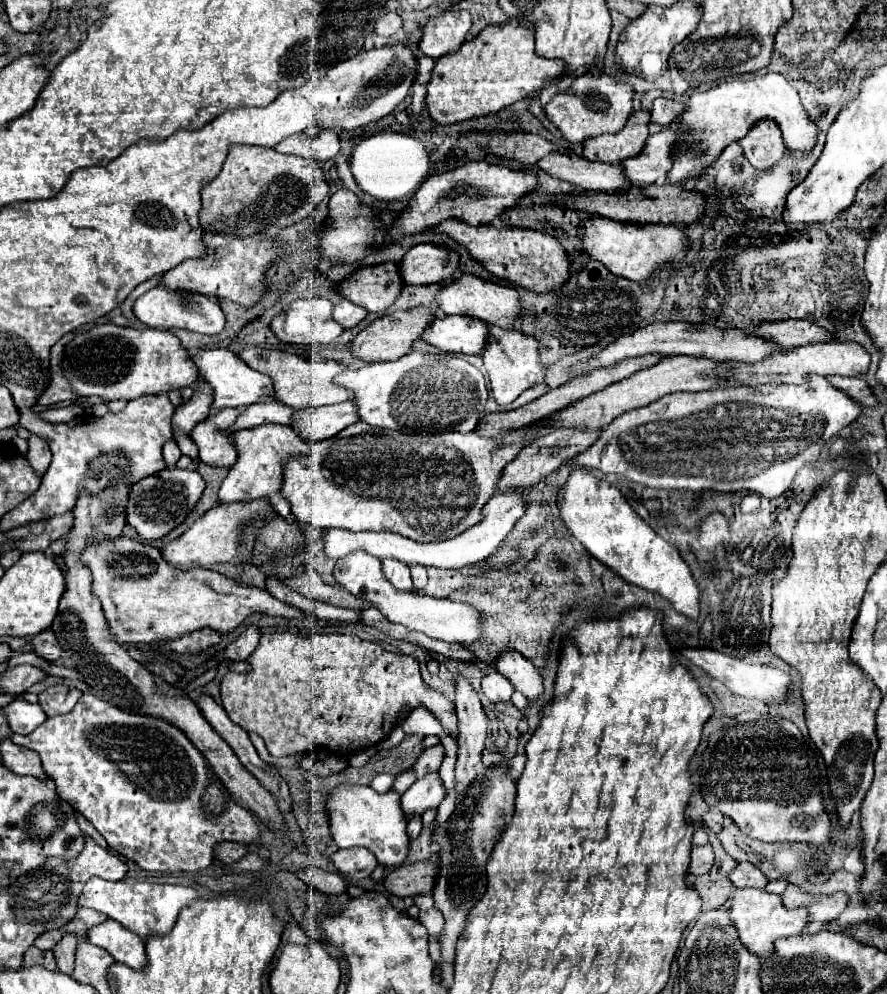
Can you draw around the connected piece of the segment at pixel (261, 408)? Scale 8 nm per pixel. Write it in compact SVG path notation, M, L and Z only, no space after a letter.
M267 400L267 402L257 402L247 406L247 410L237 418L233 430L243 430L243 428L255 428L265 422L275 422L275 424L291 424L293 414L297 410L293 406L285 406L277 400Z

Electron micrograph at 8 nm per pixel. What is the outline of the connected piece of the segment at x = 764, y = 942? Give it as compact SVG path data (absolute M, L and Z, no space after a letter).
M743 888L743 890L735 890L729 896L729 902L731 902L731 906L729 906L729 920L737 928L741 944L751 954L757 954L759 958L765 958L765 954L769 954L769 950L773 950L775 938L799 934L801 930L807 928L805 908L785 910L785 906L781 906L781 898L777 894L769 894L765 890Z

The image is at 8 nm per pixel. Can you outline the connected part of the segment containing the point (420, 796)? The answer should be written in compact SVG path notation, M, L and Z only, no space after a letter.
M429 774L429 778L417 780L403 796L401 810L409 820L413 816L421 816L429 808L437 808L445 798L445 786L437 774Z

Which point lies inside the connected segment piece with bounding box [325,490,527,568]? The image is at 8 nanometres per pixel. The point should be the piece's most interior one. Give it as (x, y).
(503, 511)

